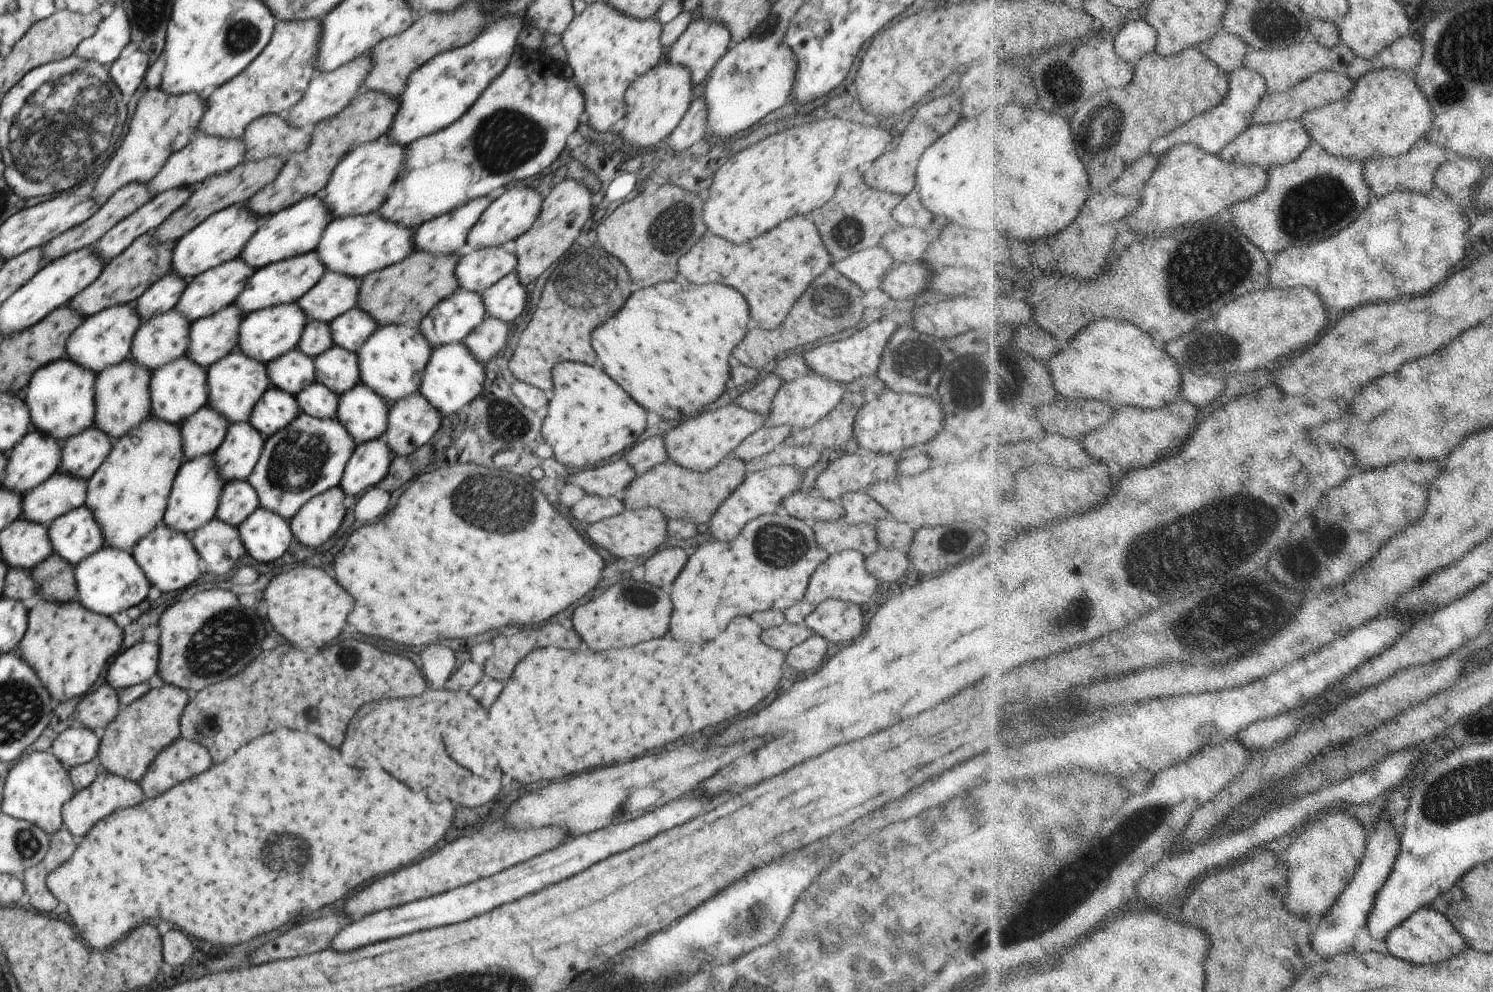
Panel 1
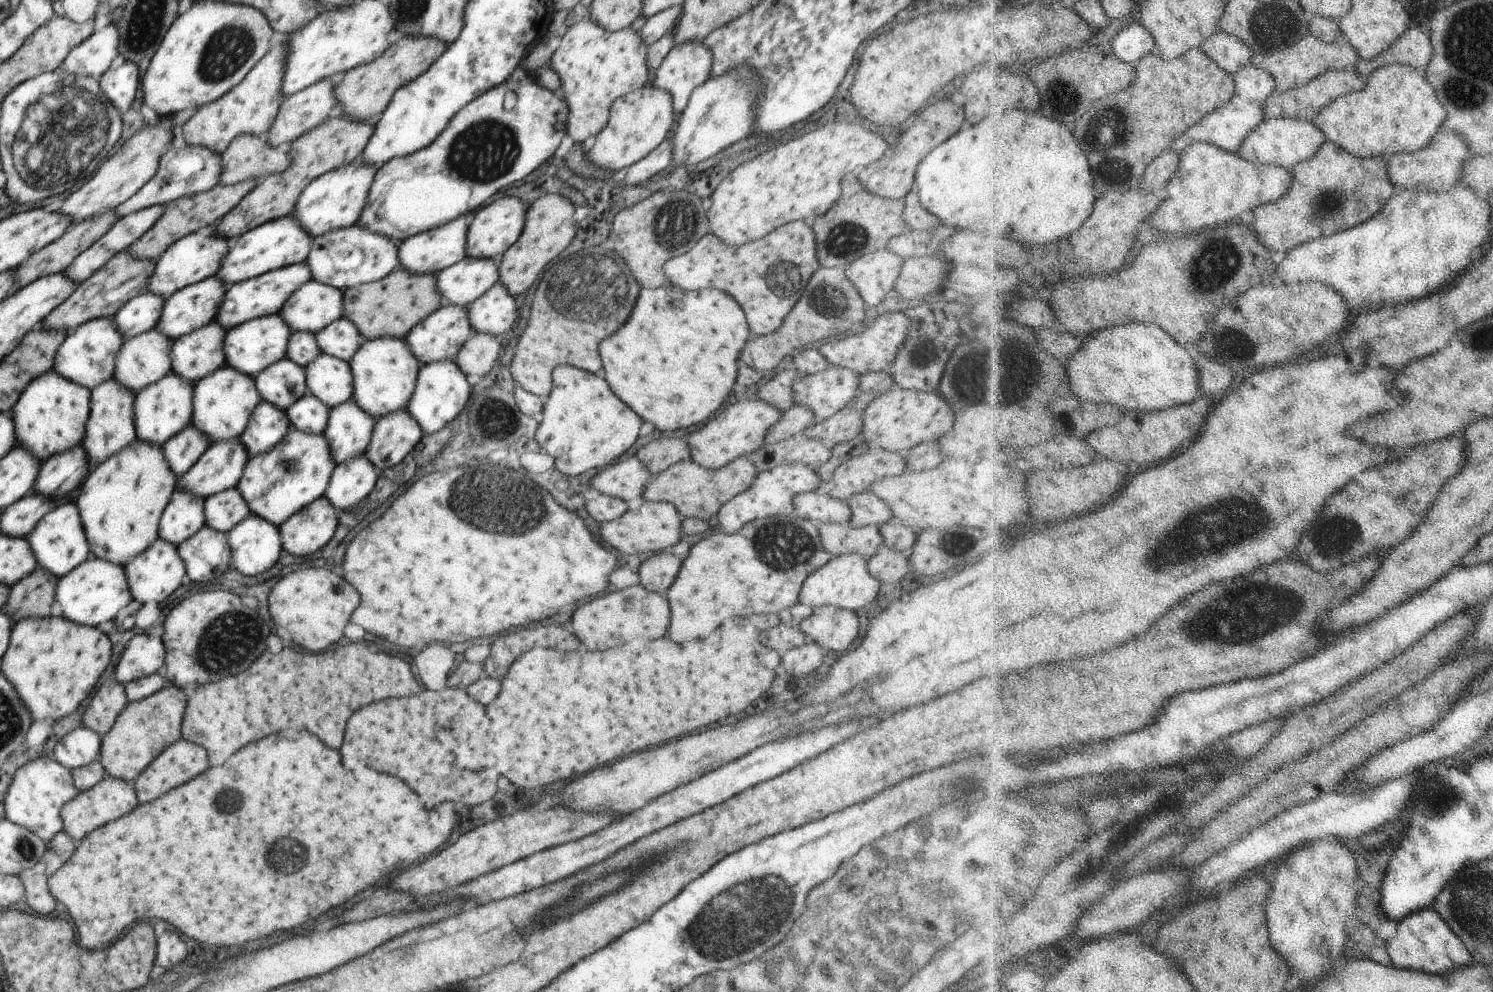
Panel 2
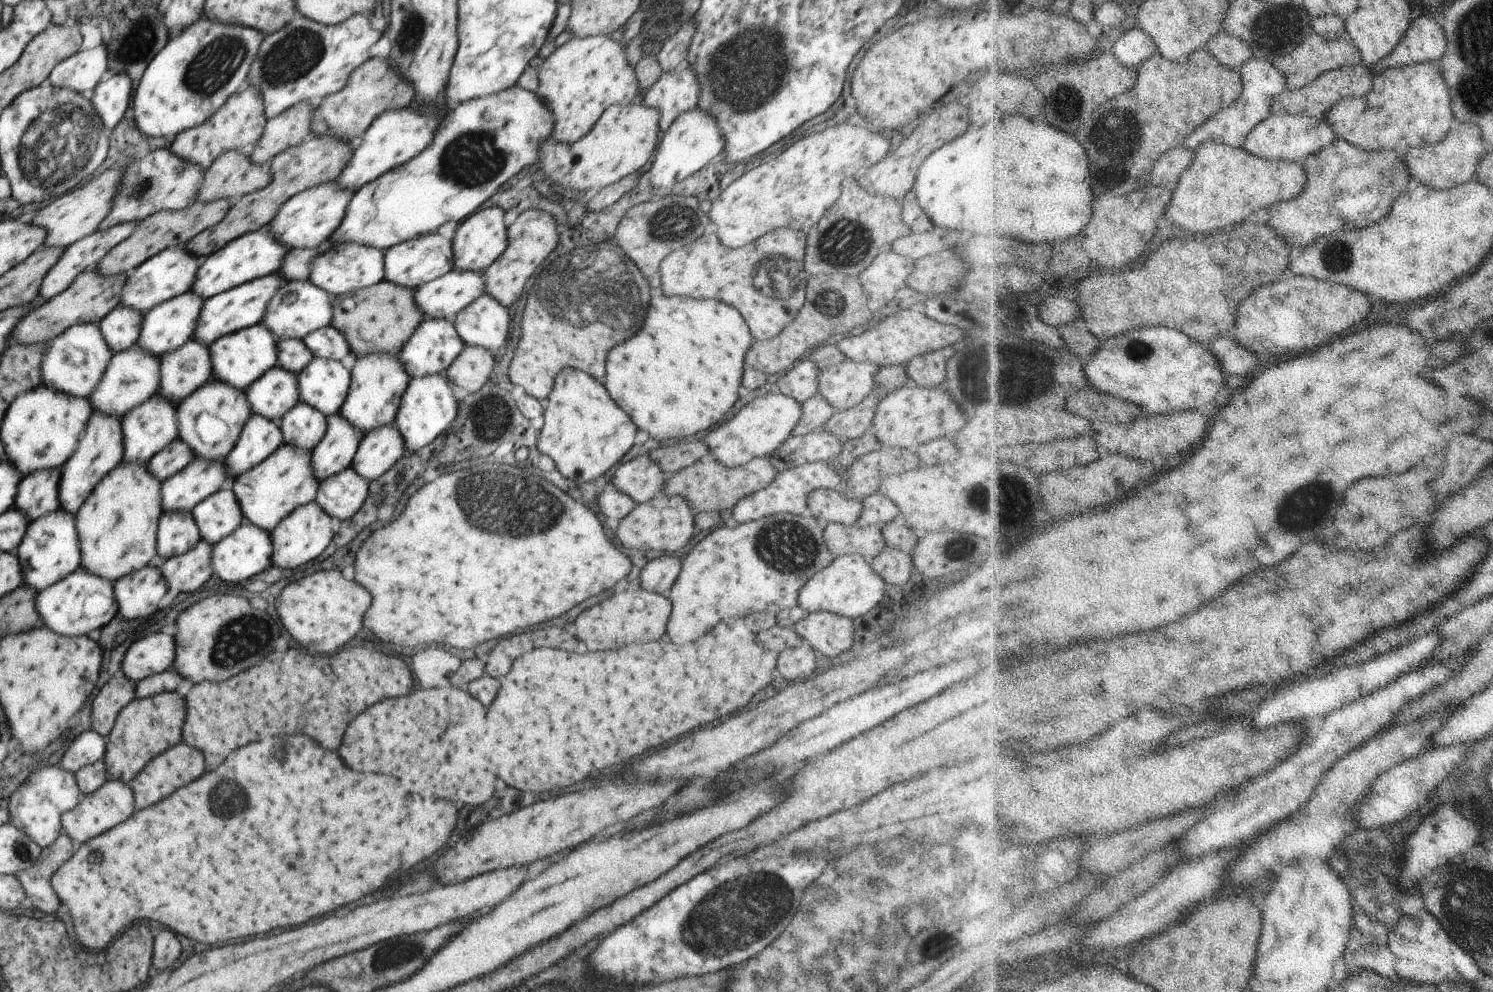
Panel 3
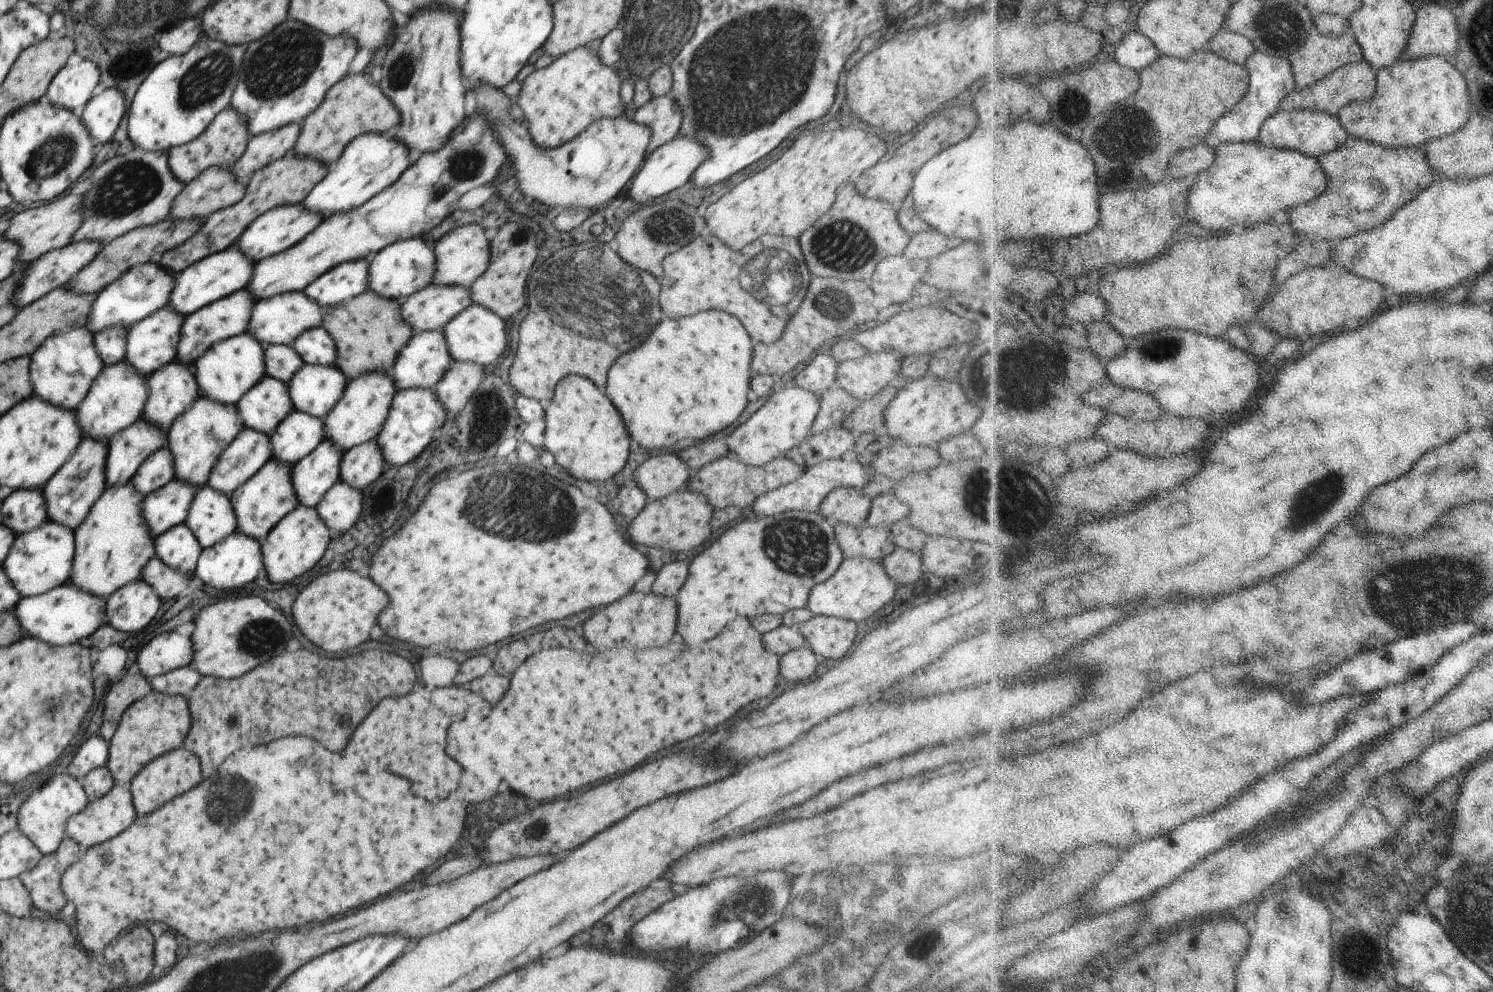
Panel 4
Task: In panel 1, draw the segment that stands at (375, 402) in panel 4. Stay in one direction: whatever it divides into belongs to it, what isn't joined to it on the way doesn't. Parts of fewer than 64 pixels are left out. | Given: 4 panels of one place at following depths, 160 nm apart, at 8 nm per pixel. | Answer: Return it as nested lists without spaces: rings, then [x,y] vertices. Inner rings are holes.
[[[400,324],[379,328],[356,352],[360,370],[359,382],[376,392],[380,398],[384,398],[391,407],[398,400],[419,391],[422,374],[433,350],[434,347],[428,344],[428,340],[424,340],[419,327]]]

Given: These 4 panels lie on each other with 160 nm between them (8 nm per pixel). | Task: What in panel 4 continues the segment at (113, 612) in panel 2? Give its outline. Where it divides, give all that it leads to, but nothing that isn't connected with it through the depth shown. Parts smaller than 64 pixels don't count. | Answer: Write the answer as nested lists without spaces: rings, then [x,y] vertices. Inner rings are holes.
[[[68,581],[42,594],[20,598],[15,606],[15,618],[19,620],[24,636],[36,636],[48,644],[64,646],[90,637],[100,628],[102,620],[105,620],[107,599],[86,592]]]

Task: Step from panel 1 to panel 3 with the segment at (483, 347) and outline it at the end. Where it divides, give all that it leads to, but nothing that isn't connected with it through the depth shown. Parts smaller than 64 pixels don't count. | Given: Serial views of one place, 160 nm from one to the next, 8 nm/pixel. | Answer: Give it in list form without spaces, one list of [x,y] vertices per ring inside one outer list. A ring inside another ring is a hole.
[[[467,346],[444,373],[450,384],[474,396],[490,378],[496,355],[486,348]]]

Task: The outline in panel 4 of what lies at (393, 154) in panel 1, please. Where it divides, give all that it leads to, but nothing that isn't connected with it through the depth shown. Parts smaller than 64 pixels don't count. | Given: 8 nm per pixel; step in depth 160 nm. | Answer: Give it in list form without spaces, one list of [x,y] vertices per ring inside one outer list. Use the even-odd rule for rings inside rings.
[[[288,204],[288,206],[278,206],[256,218],[254,222],[242,232],[240,238],[235,243],[246,258],[252,262],[259,263],[264,258],[276,256],[296,244],[299,244],[308,234],[311,234],[324,220],[320,212],[310,212],[304,208],[303,204]]]

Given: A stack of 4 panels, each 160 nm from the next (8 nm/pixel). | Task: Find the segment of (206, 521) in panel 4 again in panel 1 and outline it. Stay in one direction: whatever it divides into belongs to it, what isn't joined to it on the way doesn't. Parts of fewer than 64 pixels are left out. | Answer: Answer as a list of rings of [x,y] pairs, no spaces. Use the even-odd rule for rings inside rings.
[[[247,480],[226,483],[216,517],[238,526],[259,507],[259,498]]]

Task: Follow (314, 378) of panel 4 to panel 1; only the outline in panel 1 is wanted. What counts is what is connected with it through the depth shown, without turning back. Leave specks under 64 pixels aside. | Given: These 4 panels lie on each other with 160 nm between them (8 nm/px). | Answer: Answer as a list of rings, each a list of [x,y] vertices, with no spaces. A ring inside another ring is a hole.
[[[333,345],[313,361],[316,370],[315,381],[324,384],[338,396],[360,383],[360,370],[355,352],[348,352]]]

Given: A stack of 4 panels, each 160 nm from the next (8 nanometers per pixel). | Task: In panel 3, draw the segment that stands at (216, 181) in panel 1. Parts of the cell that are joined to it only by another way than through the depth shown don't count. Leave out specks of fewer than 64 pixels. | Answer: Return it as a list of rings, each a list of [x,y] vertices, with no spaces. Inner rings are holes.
[[[214,200],[212,202],[194,202],[187,208],[172,212],[158,212],[144,221],[141,221],[134,228],[134,232],[122,240],[120,244],[116,244],[104,258],[100,264],[96,264],[95,271],[102,276],[118,276],[118,274],[128,274],[132,268],[140,266],[155,256],[166,250],[166,248],[182,248],[186,247],[188,240],[194,238],[204,230],[215,226],[224,219],[226,212],[230,210],[232,202],[229,200]]]

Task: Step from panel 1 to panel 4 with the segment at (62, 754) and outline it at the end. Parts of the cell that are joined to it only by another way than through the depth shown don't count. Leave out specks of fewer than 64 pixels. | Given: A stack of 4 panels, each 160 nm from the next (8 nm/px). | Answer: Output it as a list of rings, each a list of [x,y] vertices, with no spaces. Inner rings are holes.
[[[92,735],[74,754],[70,766],[65,770],[75,779],[82,780],[86,773],[96,767],[106,766],[109,746],[103,738]]]

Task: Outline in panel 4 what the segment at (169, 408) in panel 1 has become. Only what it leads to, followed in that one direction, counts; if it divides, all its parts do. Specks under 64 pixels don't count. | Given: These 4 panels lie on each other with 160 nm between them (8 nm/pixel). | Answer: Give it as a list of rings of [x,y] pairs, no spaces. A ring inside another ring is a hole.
[[[142,419],[112,436],[104,464],[105,488],[130,483],[140,464],[156,450],[165,447],[166,443],[167,434]]]

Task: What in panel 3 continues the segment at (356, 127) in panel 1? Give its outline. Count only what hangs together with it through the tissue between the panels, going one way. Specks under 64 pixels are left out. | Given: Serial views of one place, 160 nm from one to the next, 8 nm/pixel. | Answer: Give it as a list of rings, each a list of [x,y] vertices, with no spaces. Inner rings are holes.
[[[309,136],[301,144],[278,154],[268,163],[270,183],[265,188],[233,201],[224,219],[188,240],[186,250],[204,260],[204,258],[214,254],[220,248],[224,248],[232,240],[236,240],[236,238],[240,238],[240,236],[244,236],[248,232],[267,227],[270,220],[276,216],[278,208],[292,196],[308,190],[308,188],[314,188],[318,184],[335,181],[340,172],[344,170],[344,166],[348,164],[354,146],[348,144],[346,140],[338,140],[334,136]]]

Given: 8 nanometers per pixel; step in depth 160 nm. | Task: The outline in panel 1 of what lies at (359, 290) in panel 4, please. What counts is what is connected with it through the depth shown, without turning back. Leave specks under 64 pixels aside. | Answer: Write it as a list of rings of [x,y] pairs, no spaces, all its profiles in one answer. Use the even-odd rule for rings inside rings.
[[[378,211],[360,216],[335,218],[324,228],[320,242],[316,246],[316,254],[326,271],[362,280],[368,274],[398,264],[413,254],[413,232],[413,228],[396,224],[392,220],[384,220]]]

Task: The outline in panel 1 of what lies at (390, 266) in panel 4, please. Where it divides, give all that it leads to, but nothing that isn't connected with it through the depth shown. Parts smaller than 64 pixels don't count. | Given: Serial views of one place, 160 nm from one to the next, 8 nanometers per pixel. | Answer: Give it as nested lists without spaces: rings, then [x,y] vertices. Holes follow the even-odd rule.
[[[482,196],[448,214],[422,224],[413,232],[414,251],[428,252],[436,256],[463,254],[467,250],[467,237],[470,230],[474,228],[490,203],[488,196]]]

